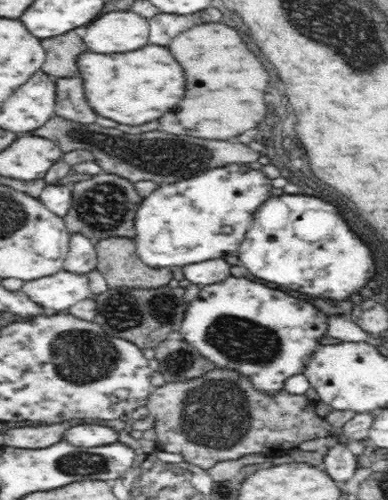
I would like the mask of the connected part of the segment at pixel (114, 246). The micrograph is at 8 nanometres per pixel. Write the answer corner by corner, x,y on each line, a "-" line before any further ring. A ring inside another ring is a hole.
107,238
97,246
97,270
105,276
111,288
159,288
165,286
173,274
169,268
149,268
137,254
129,238

